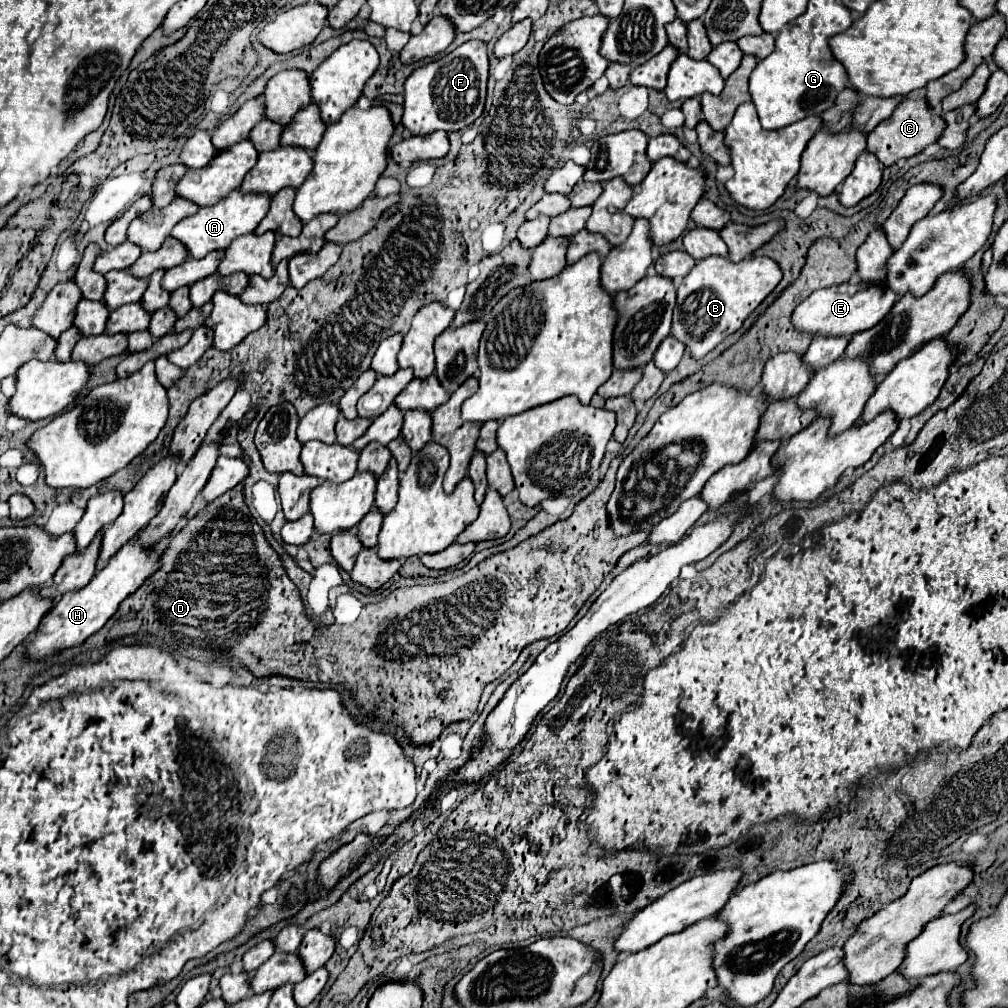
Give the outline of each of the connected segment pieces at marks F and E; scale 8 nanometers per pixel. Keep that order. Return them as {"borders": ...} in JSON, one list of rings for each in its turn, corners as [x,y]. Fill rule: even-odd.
{"borders":[[[[470,40],[440,60],[416,68],[404,90],[402,122],[412,134],[432,134],[436,130],[462,130],[484,110],[488,84],[488,48],[482,40]]],[[[838,284],[812,292],[800,306],[794,308],[790,324],[794,330],[812,336],[852,336],[876,326],[886,312],[890,312],[894,300],[894,292],[886,292],[882,284]]]]}

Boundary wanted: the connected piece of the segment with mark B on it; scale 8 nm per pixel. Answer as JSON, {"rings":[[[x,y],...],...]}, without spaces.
{"rings":[[[724,256],[698,260],[678,286],[672,336],[682,340],[694,358],[706,356],[728,334],[742,326],[746,316],[778,286],[780,280],[782,270],[768,256],[752,256],[742,262],[732,262]]]}

